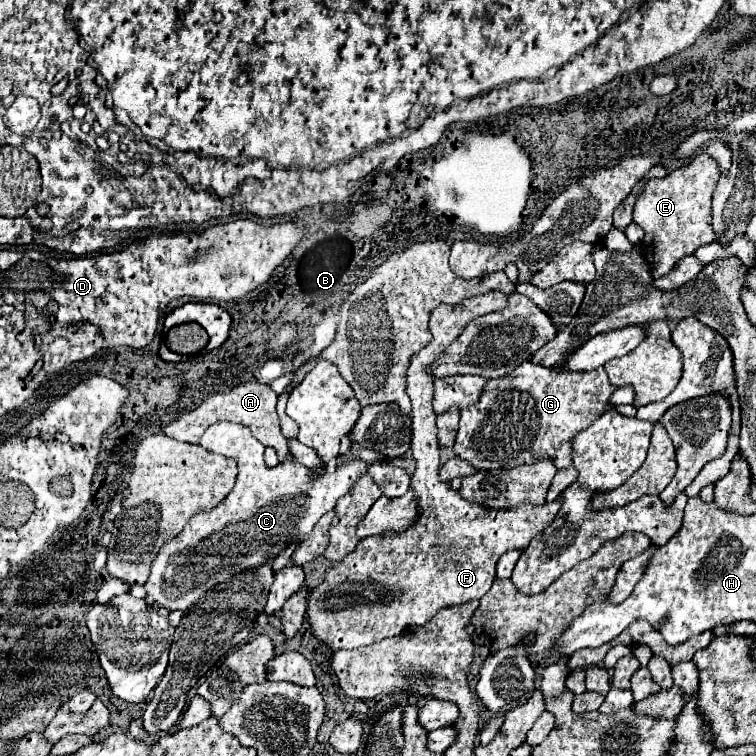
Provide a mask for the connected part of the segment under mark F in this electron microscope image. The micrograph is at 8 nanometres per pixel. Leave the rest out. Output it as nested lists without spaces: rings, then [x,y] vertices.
[[[490,291],[484,295],[474,295],[472,299],[464,299],[464,303],[456,307],[440,305],[432,311],[430,331],[432,341],[412,357],[408,367],[408,395],[412,399],[412,457],[416,461],[416,471],[412,475],[412,491],[420,503],[420,519],[414,527],[404,533],[384,533],[376,537],[362,539],[354,553],[350,553],[344,561],[332,567],[320,585],[310,591],[306,619],[310,625],[310,633],[322,641],[328,649],[356,649],[360,645],[376,643],[384,637],[398,635],[408,625],[422,625],[436,615],[436,611],[452,605],[466,603],[470,599],[482,599],[496,579],[496,563],[500,555],[506,551],[518,549],[524,551],[528,543],[540,535],[556,517],[562,507],[562,499],[554,499],[544,505],[520,505],[514,509],[488,509],[480,503],[472,503],[464,499],[458,491],[450,489],[450,483],[440,483],[438,479],[438,439],[436,439],[436,415],[432,411],[432,375],[428,373],[430,363],[460,335],[466,323],[474,317],[500,311],[506,305],[506,295],[500,291]]]

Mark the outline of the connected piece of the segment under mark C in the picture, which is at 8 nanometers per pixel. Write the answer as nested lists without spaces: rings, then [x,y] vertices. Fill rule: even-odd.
[[[230,421],[210,425],[200,437],[200,445],[206,451],[236,459],[238,477],[232,493],[212,513],[194,515],[180,535],[160,547],[152,561],[144,589],[158,607],[168,611],[186,611],[220,581],[276,557],[292,541],[302,541],[316,521],[332,511],[336,501],[366,473],[362,459],[350,459],[318,479],[310,479],[310,469],[298,461],[284,461],[270,469],[262,459],[262,443],[248,427]]]

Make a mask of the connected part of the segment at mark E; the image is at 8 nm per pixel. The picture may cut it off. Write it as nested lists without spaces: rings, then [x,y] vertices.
[[[698,153],[688,165],[670,171],[664,179],[650,179],[646,183],[644,193],[634,205],[634,223],[646,231],[640,249],[654,279],[664,277],[676,261],[692,255],[698,247],[716,241],[710,205],[718,175],[718,163],[710,155]]]

